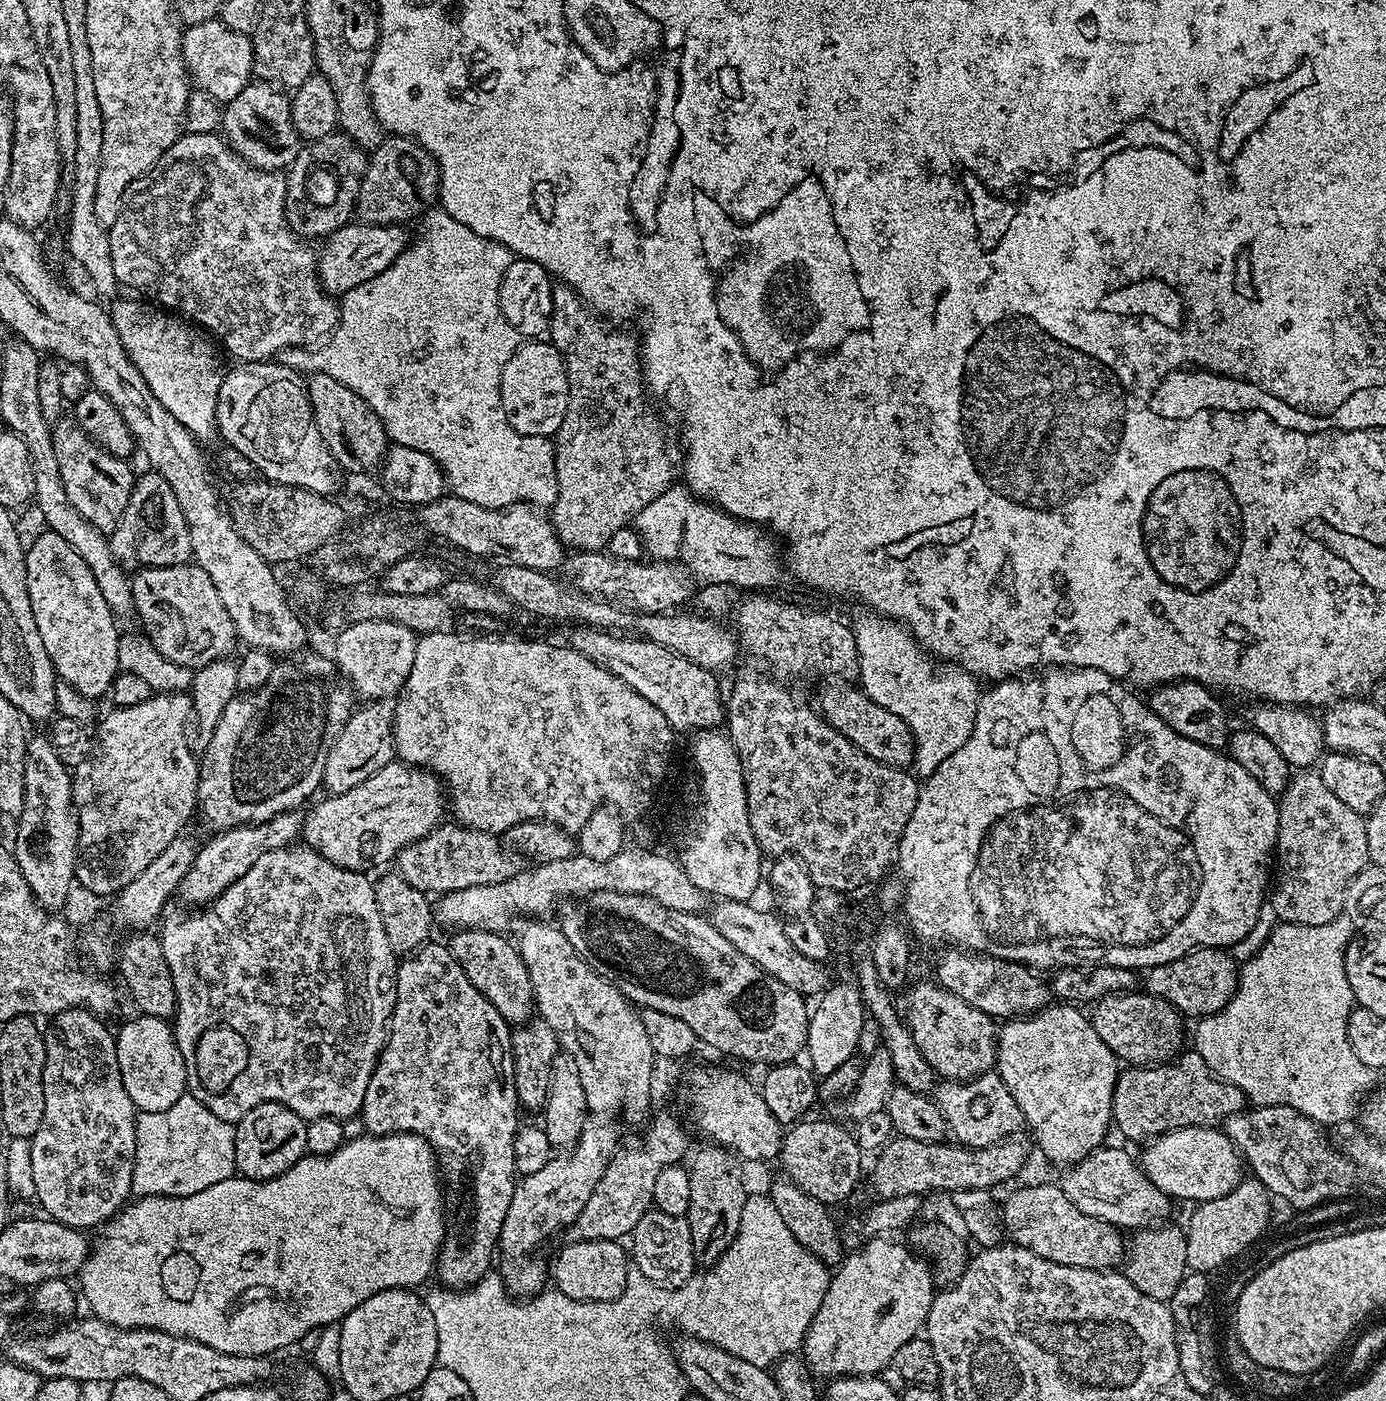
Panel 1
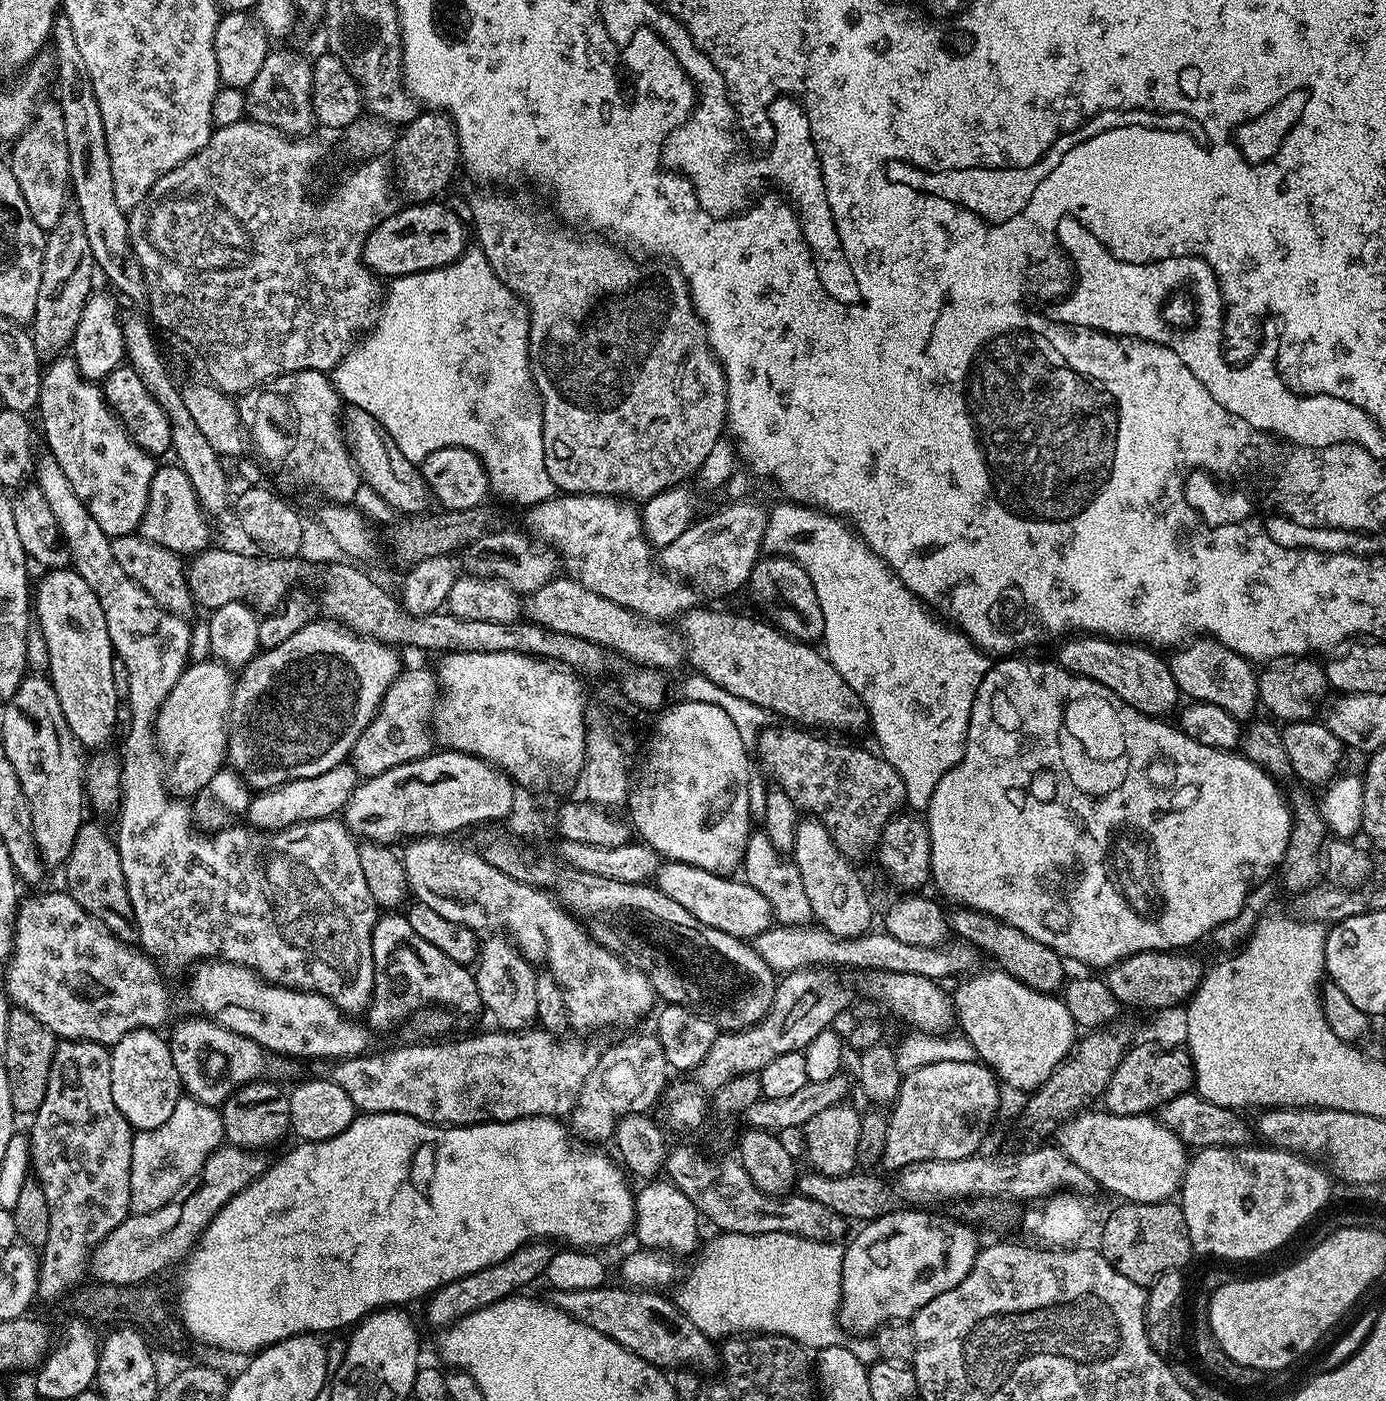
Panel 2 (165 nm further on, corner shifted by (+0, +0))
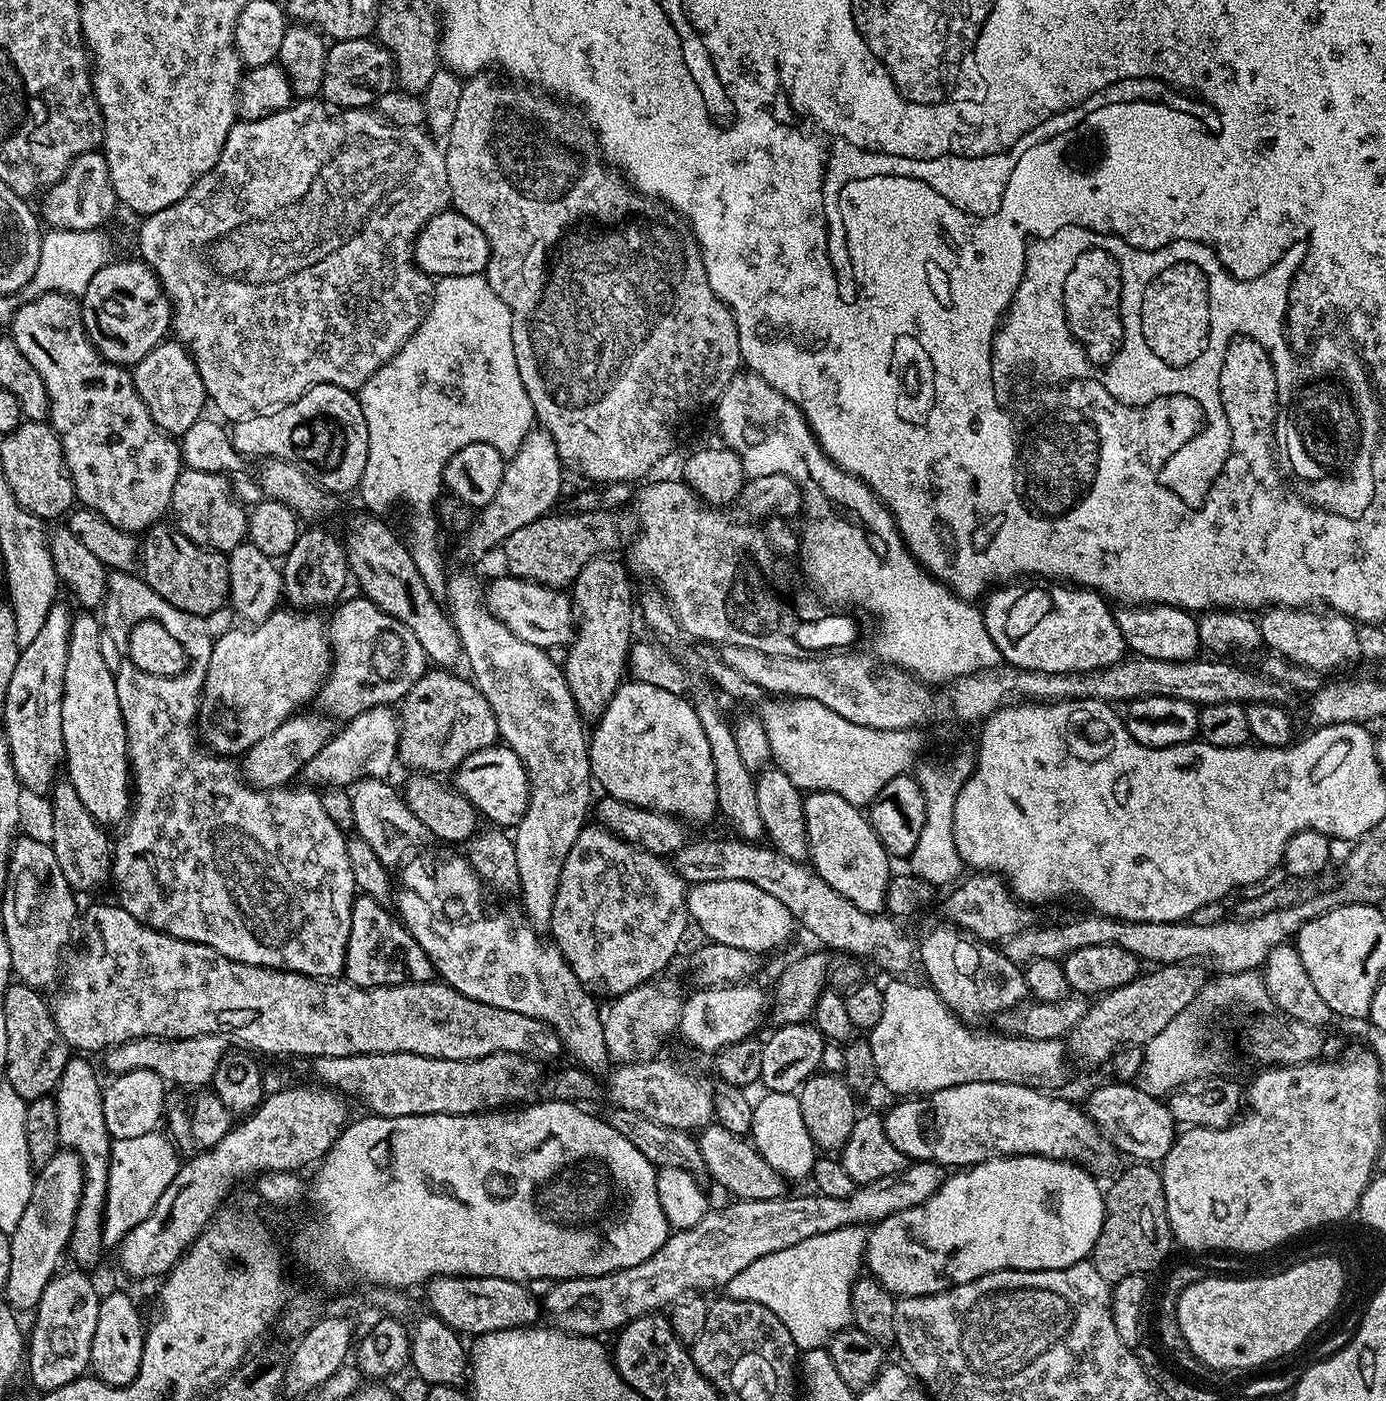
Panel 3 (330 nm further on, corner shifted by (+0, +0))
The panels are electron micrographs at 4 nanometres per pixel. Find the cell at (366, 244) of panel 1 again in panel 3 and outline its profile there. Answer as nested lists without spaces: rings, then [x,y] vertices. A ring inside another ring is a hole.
[[[445,210],[429,218],[424,229],[417,234],[414,245],[416,265],[433,278],[479,276],[487,269],[491,256],[486,234],[482,234],[482,230],[478,230],[470,218],[455,210]]]

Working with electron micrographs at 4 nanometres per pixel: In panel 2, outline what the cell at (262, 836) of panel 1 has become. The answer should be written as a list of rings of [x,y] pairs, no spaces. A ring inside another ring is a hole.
[[[345,762],[334,766],[334,770],[326,770],[326,774],[318,774],[318,778],[302,778],[286,782],[280,788],[257,791],[249,802],[247,823],[253,829],[262,832],[283,832],[296,824],[305,824],[311,820],[327,820],[343,813],[357,783],[355,768],[351,763]]]

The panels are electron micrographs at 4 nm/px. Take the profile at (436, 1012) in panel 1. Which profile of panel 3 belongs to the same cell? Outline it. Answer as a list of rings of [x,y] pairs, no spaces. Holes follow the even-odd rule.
[[[360,894],[355,897],[350,914],[350,938],[343,975],[347,983],[360,988],[389,988],[395,984],[431,981],[434,969],[422,946],[418,946],[403,923],[389,909],[374,902],[374,898]]]

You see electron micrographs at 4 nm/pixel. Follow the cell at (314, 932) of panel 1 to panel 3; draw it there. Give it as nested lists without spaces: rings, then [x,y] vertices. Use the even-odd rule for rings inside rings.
[[[149,584],[142,588],[138,594],[134,594],[134,598],[130,598],[130,600],[104,600],[102,605],[103,612],[103,631],[114,638],[115,645],[118,646],[118,650],[122,654],[121,668],[114,675],[116,677],[118,702],[124,700],[122,722],[126,726],[130,784],[134,789],[132,806],[126,817],[126,823],[123,825],[123,828],[125,827],[124,833],[118,838],[115,837],[114,840],[110,880],[113,885],[116,883],[117,897],[115,896],[115,899],[120,907],[130,914],[134,914],[134,918],[138,922],[142,922],[154,930],[165,932],[179,940],[205,944],[222,954],[226,954],[226,958],[237,960],[243,964],[253,964],[263,968],[279,968],[286,972],[300,972],[303,976],[315,976],[317,978],[339,977],[343,973],[344,963],[346,962],[346,946],[350,938],[350,914],[352,913],[353,902],[358,889],[354,882],[354,874],[351,871],[350,858],[346,852],[347,837],[330,820],[329,815],[322,808],[321,793],[308,786],[299,786],[300,788],[285,786],[272,788],[272,796],[256,796],[260,789],[250,786],[246,792],[236,792],[236,800],[224,800],[224,804],[220,804],[220,800],[212,800],[212,796],[208,796],[208,800],[192,800],[192,796],[184,796],[184,788],[192,788],[192,780],[196,780],[196,784],[204,784],[204,780],[208,780],[208,776],[188,776],[188,784],[176,784],[176,768],[200,768],[200,772],[216,772],[216,754],[205,750],[203,747],[192,748],[192,744],[188,744],[188,724],[184,724],[184,720],[188,720],[188,712],[192,712],[192,704],[198,708],[200,706],[200,693],[204,690],[204,679],[206,678],[206,670],[210,666],[210,654],[212,653],[214,637],[206,630],[204,617],[191,616],[189,612],[183,612],[174,606],[170,606],[170,602],[162,599]],[[144,623],[157,624],[157,629],[160,632],[166,633],[178,646],[182,646],[184,652],[188,652],[188,654],[184,654],[186,668],[190,666],[192,658],[194,658],[196,668],[192,672],[184,670],[184,672],[178,672],[178,674],[173,675],[157,675],[157,672],[150,672],[150,670],[140,668],[138,666],[140,664],[138,646],[134,646],[132,641],[137,635],[136,627]],[[156,704],[168,704],[168,716],[164,716],[164,712],[160,712],[160,720],[164,720],[164,728],[160,728],[160,724],[156,724]],[[168,728],[172,728],[172,732],[176,732],[176,728],[180,728],[180,732],[184,732],[184,736],[176,736],[176,740],[172,740],[172,736],[156,736],[156,732],[168,732]]]

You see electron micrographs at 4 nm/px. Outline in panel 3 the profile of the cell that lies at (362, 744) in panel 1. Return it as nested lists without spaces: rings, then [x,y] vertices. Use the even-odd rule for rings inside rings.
[[[452,670],[425,671],[418,682],[405,694],[398,708],[400,722],[400,746],[398,760],[401,765],[412,768],[416,774],[444,774],[440,772],[455,773],[456,767],[463,760],[470,758],[478,750],[486,750],[497,743],[500,735],[498,722],[494,718],[494,710],[490,710],[490,702],[476,689],[471,679],[463,680],[460,674]]]

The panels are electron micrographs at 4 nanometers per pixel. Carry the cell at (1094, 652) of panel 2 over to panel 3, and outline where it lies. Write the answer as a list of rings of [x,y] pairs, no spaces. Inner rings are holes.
[[[1028,582],[1017,596],[1012,596],[1008,586],[993,587],[983,597],[982,611],[994,646],[998,646],[1001,657],[1011,667],[1046,674],[1070,674],[1097,672],[1099,668],[1109,668],[1125,659],[1122,630],[1118,630],[1115,611],[1111,607],[1108,609],[1107,603],[1109,601],[1101,593],[1093,592],[1091,588],[1069,586],[1064,582]]]

